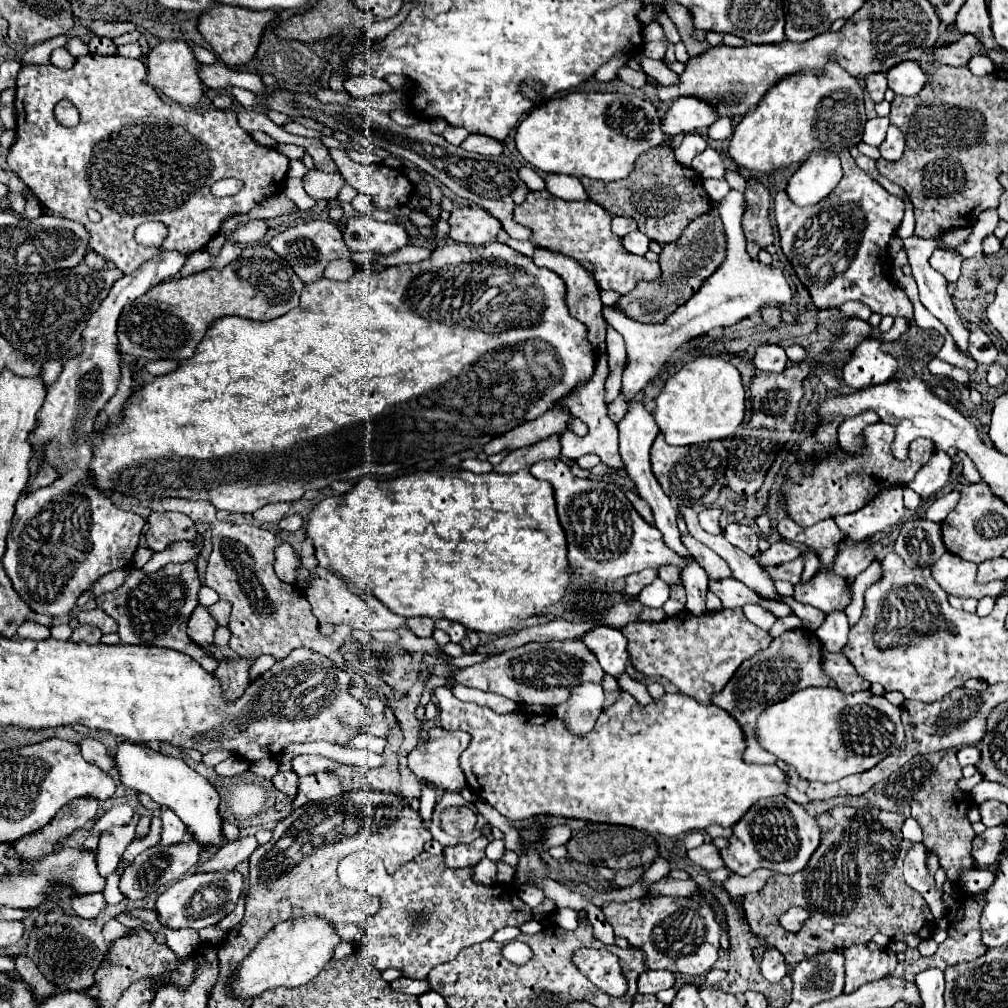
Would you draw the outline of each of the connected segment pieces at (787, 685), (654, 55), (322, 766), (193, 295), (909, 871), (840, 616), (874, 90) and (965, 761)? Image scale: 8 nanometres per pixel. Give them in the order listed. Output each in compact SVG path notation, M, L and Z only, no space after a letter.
M792 629L782 633L772 641L772 645L754 657L746 659L742 667L732 675L730 683L716 695L712 695L712 703L726 709L736 721L742 725L746 733L756 731L758 715L776 705L778 701L790 697L798 689L806 687L828 687L830 679L822 671L822 647L812 631Z
M662 41L644 45L644 55L650 59L664 59L664 53L666 53L666 45Z
M298 755L298 757L292 759L292 769L300 777L316 775L316 773L322 773L322 771L332 771L336 767L340 767L338 761L328 759L328 757L318 757L318 755Z
M246 247L246 253L236 259L234 265L168 279L150 289L148 295L124 307L118 321L118 345L122 353L128 353L138 361L190 359L216 319L226 315L240 315L254 321L282 317L298 305L302 287L304 283L292 267L270 247Z
M912 841L912 847L910 847L910 851L904 859L904 867L902 867L904 881L912 889L920 891L930 907L934 907L934 909L938 907L938 911L932 911L932 913L936 919L940 919L946 915L946 907L942 903L942 891L936 891L934 877L926 871L926 857L928 857L928 853L926 853L924 845L918 841Z
M832 611L832 615L826 615L822 627L816 629L816 635L822 641L824 649L840 651L848 643L848 631L850 631L850 623L846 613Z
M878 73L878 75L868 75L864 79L866 83L866 91L872 97L872 101L882 101L884 99L884 91L886 91L886 75Z
M962 747L958 751L958 763L962 767L966 767L966 765L978 767L980 765L980 749L978 747Z

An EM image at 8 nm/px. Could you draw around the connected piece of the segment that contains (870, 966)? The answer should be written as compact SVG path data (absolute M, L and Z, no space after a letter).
M874 941L844 949L844 959L846 959L844 993L852 993L864 983L890 975L898 965L896 955L888 947L880 947Z

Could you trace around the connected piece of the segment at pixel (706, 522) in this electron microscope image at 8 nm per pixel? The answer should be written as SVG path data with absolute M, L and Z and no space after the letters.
M704 507L700 513L698 513L698 519L700 519L700 525L704 531L708 533L720 533L720 525L718 525L718 517L720 517L722 509L718 507Z

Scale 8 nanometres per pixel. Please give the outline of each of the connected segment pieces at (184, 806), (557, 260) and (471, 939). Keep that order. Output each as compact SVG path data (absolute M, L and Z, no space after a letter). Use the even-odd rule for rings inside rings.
M124 741L116 747L114 761L116 761L116 771L120 775L120 783L124 787L134 789L136 793L146 793L162 807L172 809L202 845L214 847L220 843L222 819L218 815L218 801L220 801L218 791L202 775L190 769L182 759L166 757L146 745Z
M536 249L532 261L538 265L538 267L546 267L554 273L558 273L566 285L568 285L568 307L570 307L570 313L572 317L580 319L586 327L588 327L588 341L596 347L598 353L606 353L606 321L602 317L602 301L600 301L600 291L596 287L596 283L592 283L592 275L588 275L588 271L584 271L584 267L580 267L580 263L564 257L564 255L556 255L554 251L544 251L544 249Z
M422 853L416 859L408 861L402 869L398 869L394 875L384 873L380 901L382 907L378 913L366 921L360 923L364 931L364 939L358 943L358 957L364 959L364 963L372 963L378 971L386 971L390 967L400 969L404 977L408 979L426 979L430 969L454 959L460 949L470 947L472 943L480 943L490 939L500 927L520 927L526 921L544 921L550 913L554 913L558 907L552 899L544 899L538 907L530 907L520 899L520 891L514 885L482 885L472 879L474 869L462 867L462 869L450 869L444 863L444 855L432 855ZM422 913L426 917L424 925L412 925L410 915Z

